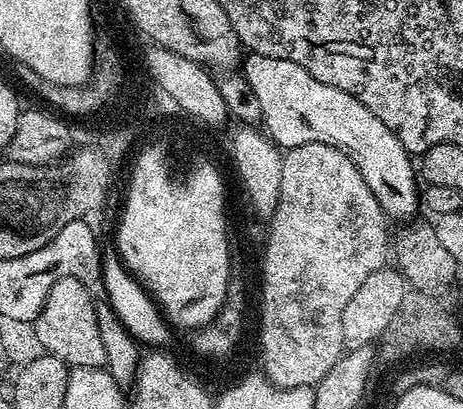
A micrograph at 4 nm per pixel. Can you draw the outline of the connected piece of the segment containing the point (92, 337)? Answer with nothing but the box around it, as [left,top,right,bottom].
[33,277,106,369]

